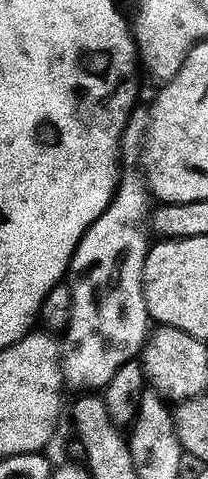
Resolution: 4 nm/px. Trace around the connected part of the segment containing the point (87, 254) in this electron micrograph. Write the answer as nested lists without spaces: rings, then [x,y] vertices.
[[[136,108],[127,116],[120,143],[118,189],[114,191],[113,198],[102,209],[98,219],[84,231],[82,239],[76,244],[73,256],[70,257],[68,267],[70,318],[66,321],[66,329],[60,334],[58,369],[63,383],[69,389],[71,386],[72,389],[78,390],[74,392],[98,392],[106,387],[121,365],[141,355],[142,345],[152,322],[149,312],[146,311],[142,291],[142,265],[148,249],[147,231],[143,223],[147,221],[152,209],[152,195],[146,184],[146,175],[142,172],[142,145],[146,142],[146,129],[149,123],[150,112],[146,108]]]

